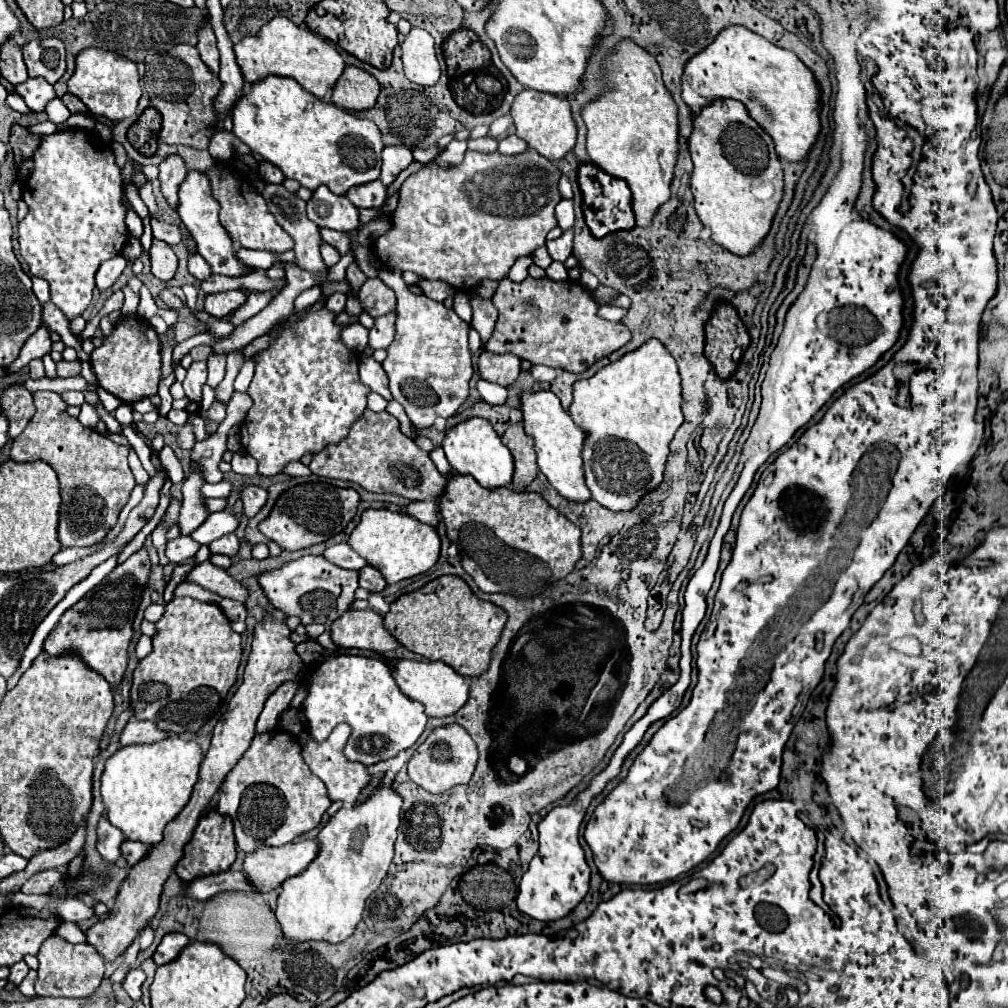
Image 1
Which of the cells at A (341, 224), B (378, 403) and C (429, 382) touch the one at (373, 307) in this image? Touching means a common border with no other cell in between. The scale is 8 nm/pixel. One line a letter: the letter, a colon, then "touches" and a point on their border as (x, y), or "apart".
A: apart
B: apart
C: touches (391, 290)

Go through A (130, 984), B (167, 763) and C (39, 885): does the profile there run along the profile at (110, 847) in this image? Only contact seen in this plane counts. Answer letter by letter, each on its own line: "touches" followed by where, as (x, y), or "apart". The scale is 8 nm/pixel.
A: apart
B: touches (115, 826)
C: apart

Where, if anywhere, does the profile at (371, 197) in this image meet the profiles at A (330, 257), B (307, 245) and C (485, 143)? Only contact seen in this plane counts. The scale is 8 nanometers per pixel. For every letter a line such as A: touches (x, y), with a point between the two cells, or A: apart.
A: apart
B: apart
C: apart

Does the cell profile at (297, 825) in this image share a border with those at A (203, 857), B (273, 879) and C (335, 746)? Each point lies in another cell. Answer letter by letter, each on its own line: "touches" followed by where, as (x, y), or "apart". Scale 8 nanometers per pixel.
A: touches (232, 823)
B: touches (275, 846)
C: touches (314, 774)

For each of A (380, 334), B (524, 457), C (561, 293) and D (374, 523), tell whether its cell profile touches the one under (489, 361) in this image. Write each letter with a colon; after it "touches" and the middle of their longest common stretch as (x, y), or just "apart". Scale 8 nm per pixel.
A: apart
B: apart
C: touches (504, 352)
D: apart

